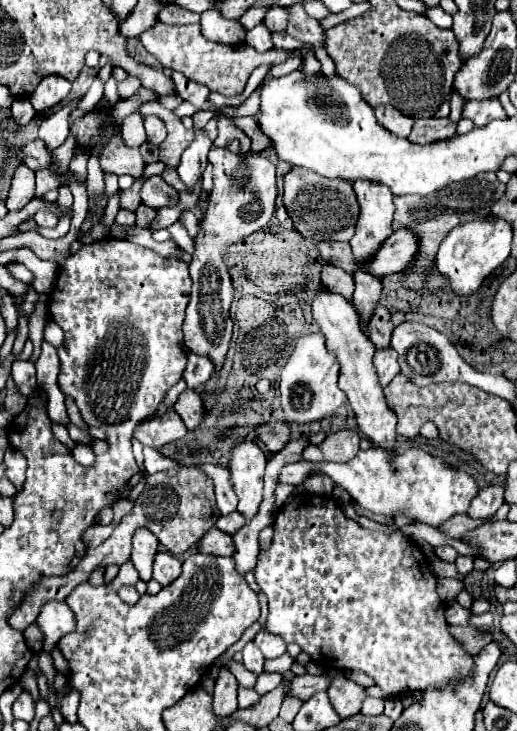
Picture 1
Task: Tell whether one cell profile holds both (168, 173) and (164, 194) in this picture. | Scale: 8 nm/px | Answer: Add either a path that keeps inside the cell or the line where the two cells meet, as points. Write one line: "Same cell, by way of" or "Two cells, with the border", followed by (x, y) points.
Two cells, with the border (161, 176), (163, 180), (165, 180), (165, 182), (169, 184), (169, 186), (175, 188), (175, 190), (177, 190), (177, 192), (179, 193)

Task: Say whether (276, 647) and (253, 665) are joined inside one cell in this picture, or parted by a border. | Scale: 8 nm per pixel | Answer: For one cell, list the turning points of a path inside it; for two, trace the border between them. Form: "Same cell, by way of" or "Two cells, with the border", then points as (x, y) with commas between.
Two cells, with the border (253, 641), (256, 643), (256, 646), (260, 648), (265, 659)

